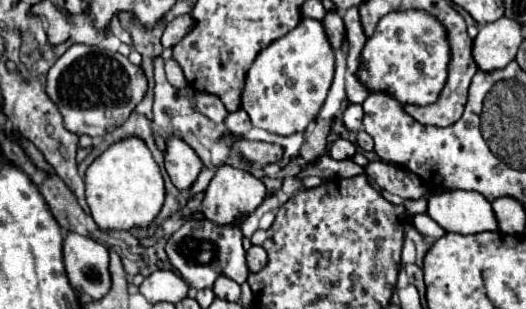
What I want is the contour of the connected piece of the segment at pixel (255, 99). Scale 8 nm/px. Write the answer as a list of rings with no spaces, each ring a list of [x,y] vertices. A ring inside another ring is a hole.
[[[307,17],[301,23],[265,47],[247,71],[245,89],[241,95],[241,107],[251,117],[253,127],[265,129],[277,135],[303,133],[313,123],[325,103],[334,77],[335,57],[325,29],[319,21]]]

